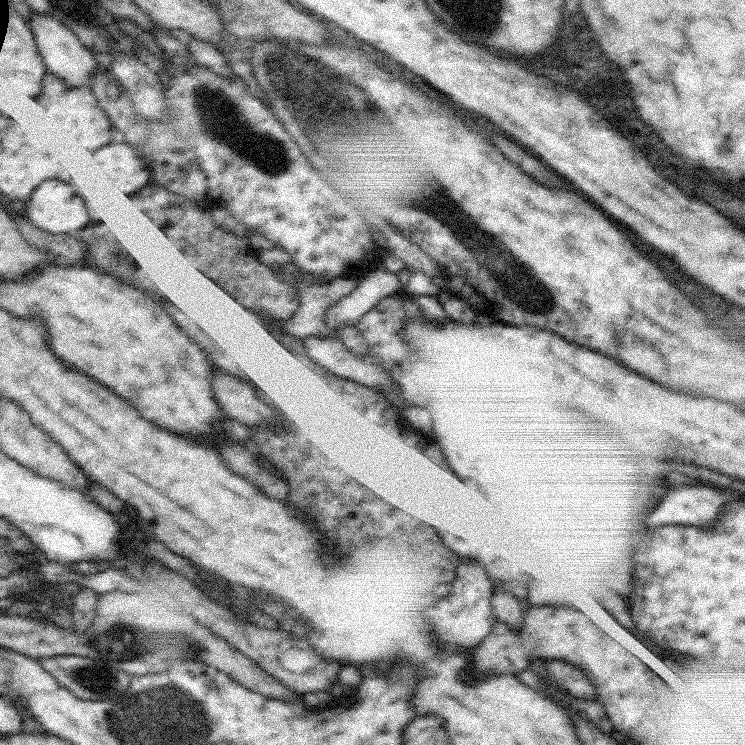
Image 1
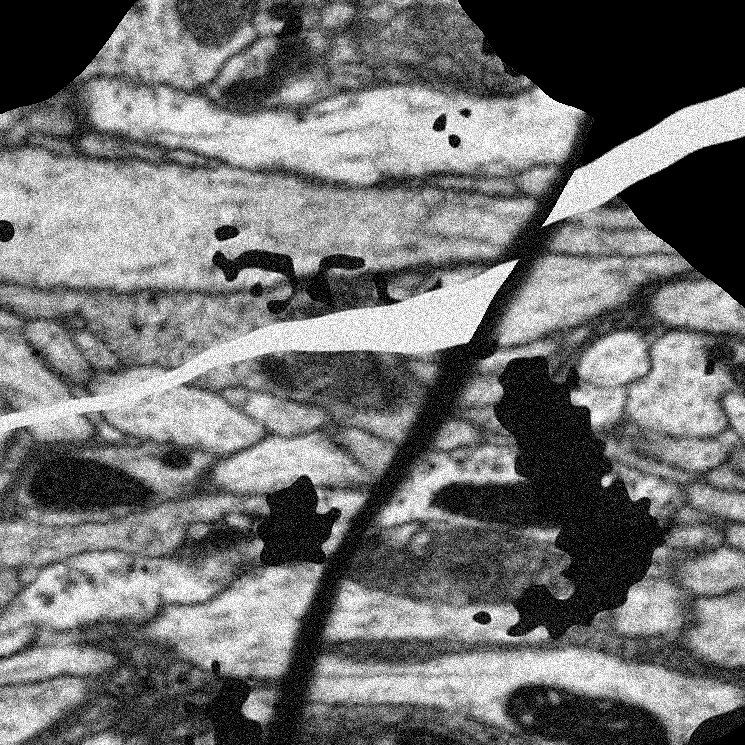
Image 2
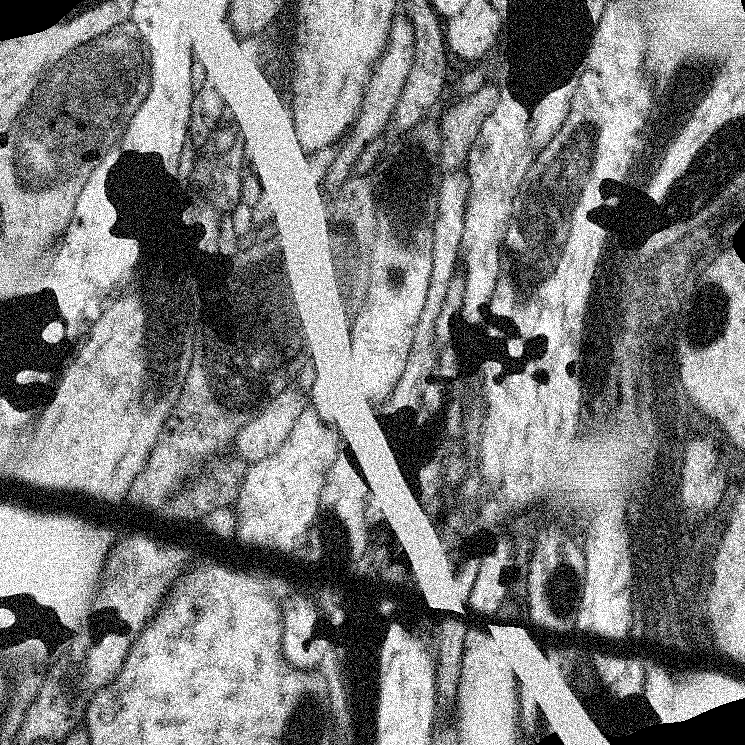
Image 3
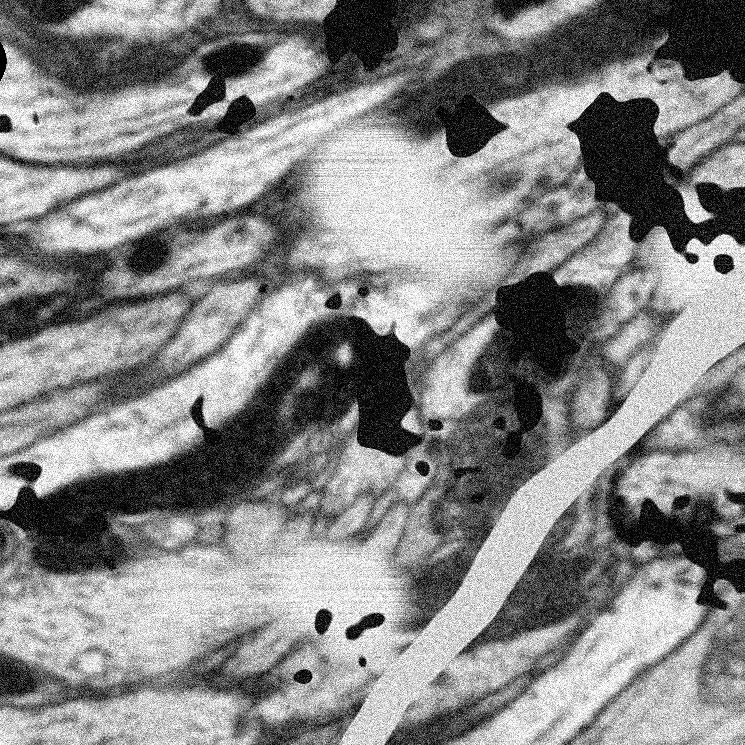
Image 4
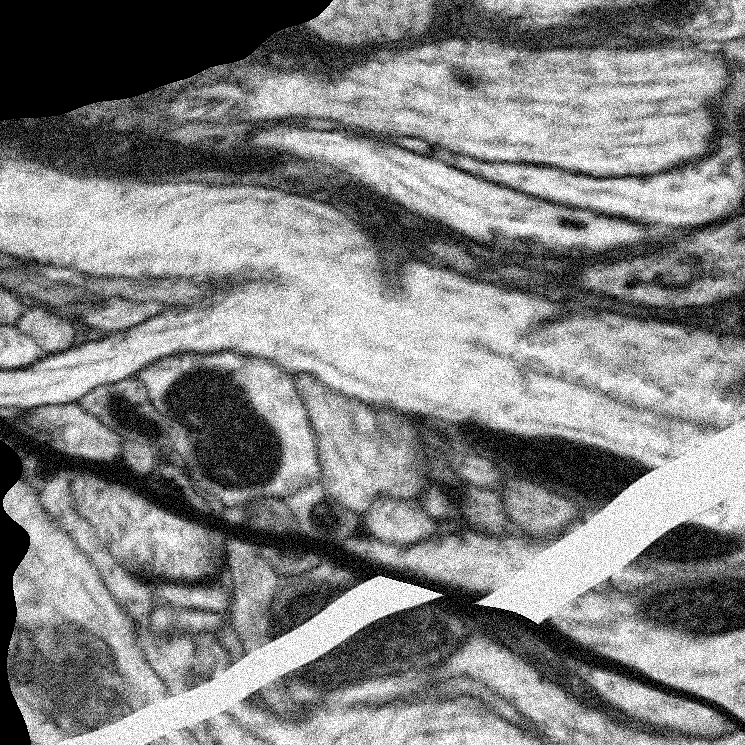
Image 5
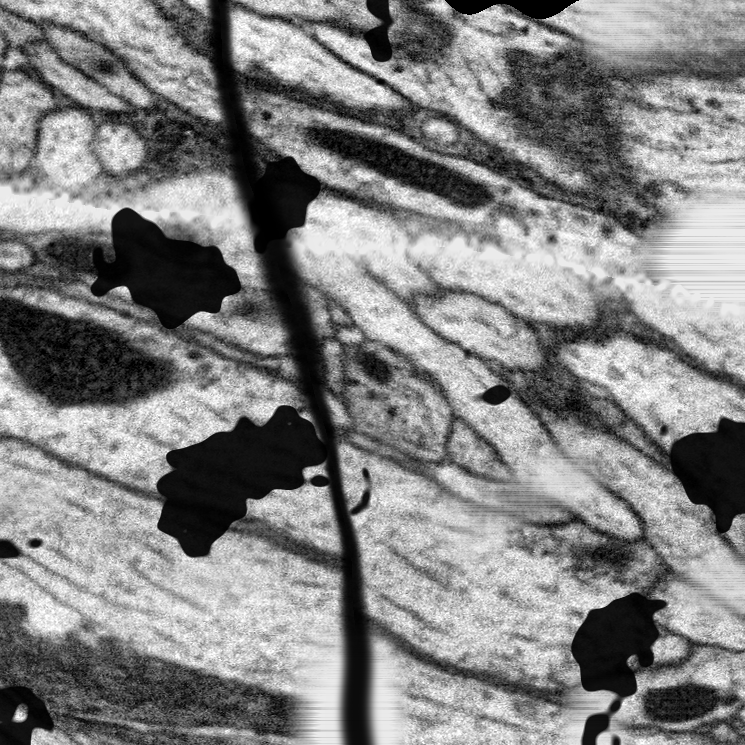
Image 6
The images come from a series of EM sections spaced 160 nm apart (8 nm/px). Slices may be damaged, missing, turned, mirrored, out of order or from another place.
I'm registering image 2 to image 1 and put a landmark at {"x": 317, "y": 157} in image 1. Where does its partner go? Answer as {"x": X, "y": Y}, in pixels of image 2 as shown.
{"x": 426, "y": 530}

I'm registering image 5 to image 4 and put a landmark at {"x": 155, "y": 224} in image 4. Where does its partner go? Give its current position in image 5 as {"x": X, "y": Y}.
{"x": 602, "y": 262}

